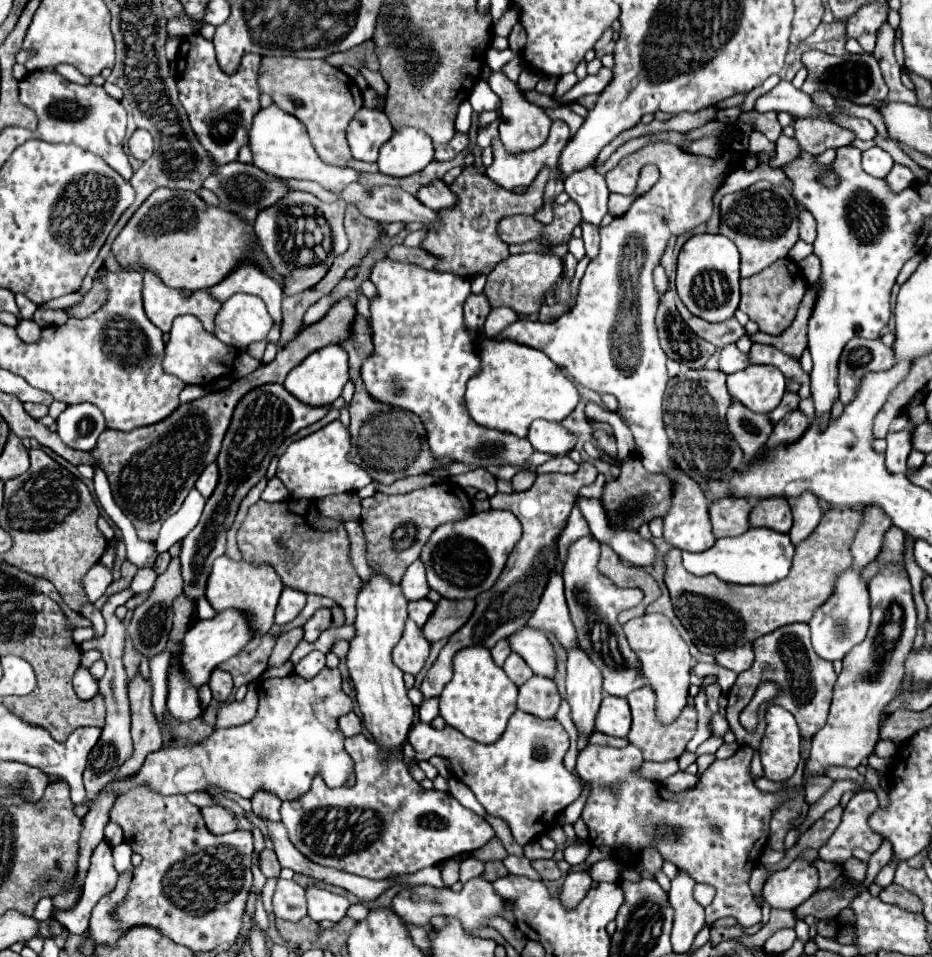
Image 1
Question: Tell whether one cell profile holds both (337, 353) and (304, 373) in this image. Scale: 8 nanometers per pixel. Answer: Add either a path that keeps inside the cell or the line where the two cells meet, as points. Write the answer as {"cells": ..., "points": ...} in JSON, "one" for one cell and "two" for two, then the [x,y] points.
{"cells":"one","points":[[319,365]]}

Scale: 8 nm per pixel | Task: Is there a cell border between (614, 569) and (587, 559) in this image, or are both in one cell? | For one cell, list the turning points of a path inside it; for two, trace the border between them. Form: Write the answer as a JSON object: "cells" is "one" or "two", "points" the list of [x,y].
{"cells":"two","points":[[600,545],[599,572],[604,573],[617,588],[636,588],[641,590],[644,596]]}

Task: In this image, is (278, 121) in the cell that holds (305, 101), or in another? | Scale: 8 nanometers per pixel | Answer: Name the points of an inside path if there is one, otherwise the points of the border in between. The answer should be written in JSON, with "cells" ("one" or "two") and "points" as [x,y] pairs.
{"cells":"two","points":[[274,103],[281,110],[291,114],[291,116],[295,116],[299,122],[303,123],[313,148],[315,148],[323,162],[333,166],[347,167]]}

